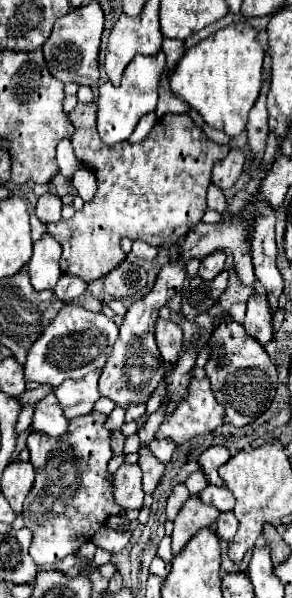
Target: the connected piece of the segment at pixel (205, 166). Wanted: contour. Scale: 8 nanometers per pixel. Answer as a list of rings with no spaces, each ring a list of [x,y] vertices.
[[[96,102],[76,104],[70,114],[70,122],[74,126],[72,146],[76,158],[96,176],[98,192],[96,196],[84,204],[80,212],[76,212],[70,220],[48,224],[48,232],[62,244],[64,252],[60,258],[60,268],[66,274],[80,276],[84,282],[92,282],[104,272],[110,272],[116,262],[122,262],[120,240],[144,240],[152,246],[170,246],[180,242],[198,222],[202,222],[202,214],[206,212],[206,190],[211,181],[214,164],[225,158],[230,151],[229,146],[221,146],[212,142],[202,128],[198,128],[188,114],[164,114],[158,118],[150,134],[142,142],[118,142],[116,146],[106,146],[96,130]]]

